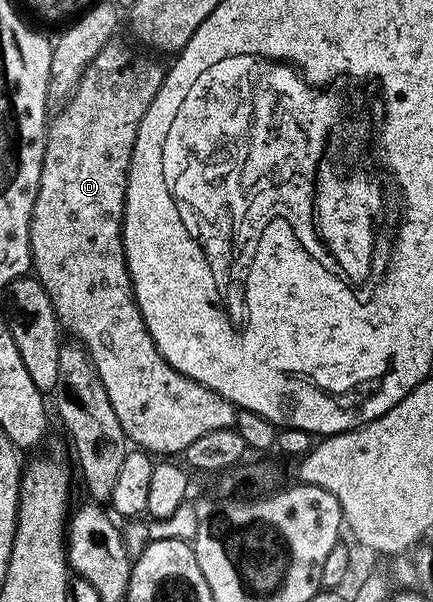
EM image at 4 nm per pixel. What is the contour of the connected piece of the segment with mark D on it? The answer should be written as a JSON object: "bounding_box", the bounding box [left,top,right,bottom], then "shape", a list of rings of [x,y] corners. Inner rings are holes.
{"bounding_box":[30,38,238,458],"shape":[[[114,38],[103,50],[90,62],[88,69],[82,74],[78,82],[75,94],[69,98],[68,103],[59,109],[56,117],[51,117],[46,128],[46,139],[44,142],[44,161],[42,162],[42,178],[38,186],[38,198],[34,202],[34,210],[30,218],[30,250],[32,251],[32,268],[37,280],[50,294],[50,302],[56,311],[56,317],[60,319],[61,329],[68,332],[69,337],[75,338],[84,345],[88,352],[88,357],[92,360],[94,370],[98,370],[98,378],[102,380],[102,386],[106,386],[106,394],[110,398],[110,406],[114,406],[114,414],[118,414],[118,422],[122,422],[122,430],[126,430],[129,441],[137,449],[143,449],[149,454],[155,454],[160,458],[172,458],[177,454],[183,454],[186,446],[191,446],[197,438],[202,438],[206,434],[211,434],[213,430],[226,430],[235,428],[236,413],[238,411],[235,404],[230,403],[222,394],[194,382],[186,374],[174,370],[166,358],[162,358],[160,351],[154,346],[154,338],[150,338],[150,330],[140,313],[140,307],[136,301],[136,295],[132,289],[132,275],[128,273],[128,263],[124,257],[124,199],[126,198],[126,186],[128,185],[128,167],[130,158],[134,150],[134,142],[138,134],[138,126],[150,110],[150,102],[158,94],[158,90],[164,81],[165,65],[160,65],[155,60],[155,55],[141,50],[139,47],[131,48],[128,44],[123,44],[120,38]]]}

